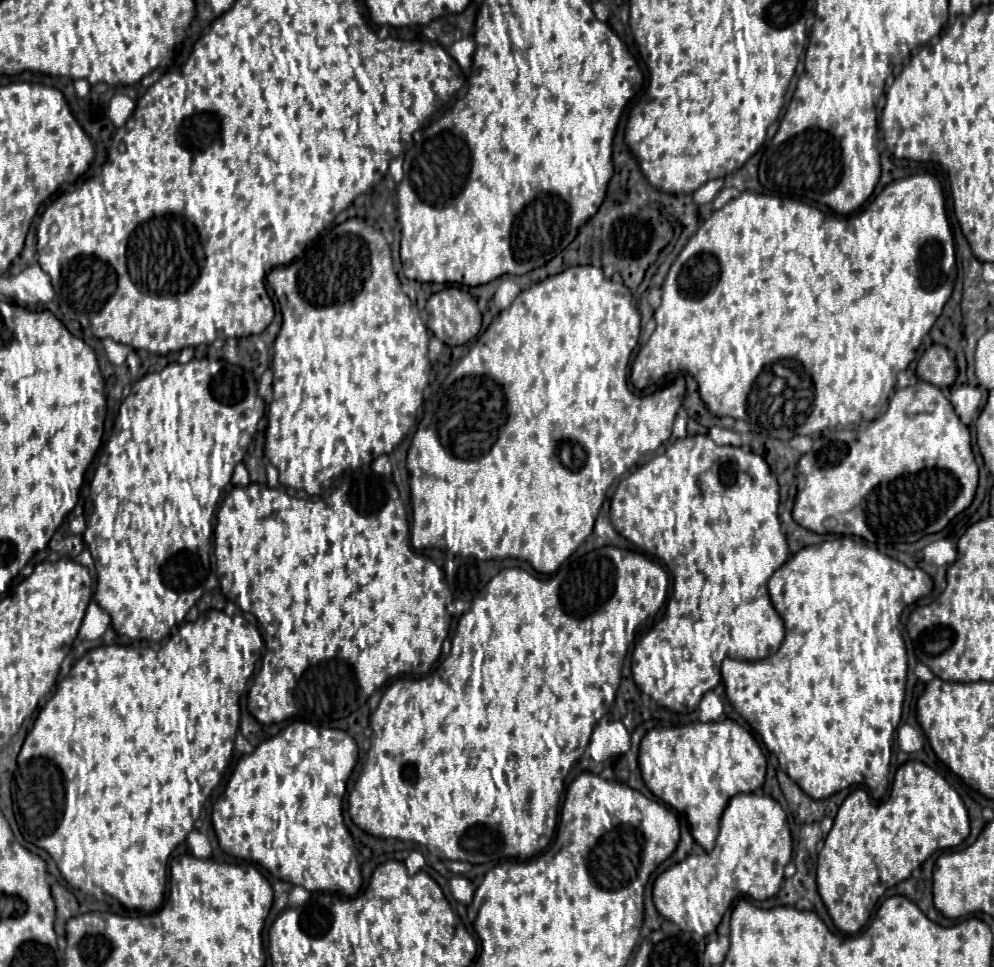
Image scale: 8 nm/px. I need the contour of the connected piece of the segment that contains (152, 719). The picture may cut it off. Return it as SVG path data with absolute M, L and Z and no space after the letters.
M209 610L201 614L197 622L181 624L175 632L175 638L169 636L167 642L159 646L159 650L141 648L141 646L117 646L117 644L93 648L75 666L72 666L69 676L57 684L55 696L49 698L47 704L41 708L33 724L33 730L27 734L23 748L19 752L17 764L19 764L19 774L25 784L17 784L15 796L17 796L17 806L27 824L27 840L35 844L37 848L43 848L57 862L63 878L67 880L71 888L83 890L87 896L95 900L115 898L128 910L150 913L161 908L165 899L171 852L193 830L195 820L199 818L207 796L219 784L219 780L229 766L240 721L239 698L241 696L239 696L239 690L235 688L247 686L247 680L255 672L255 664L263 654L263 647L263 638L257 624L245 620L245 616L241 614L228 616L219 610Z

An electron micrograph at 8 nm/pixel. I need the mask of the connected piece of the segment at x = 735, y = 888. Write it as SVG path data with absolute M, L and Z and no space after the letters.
M737 794L723 812L715 848L711 852L691 854L657 876L653 884L655 908L681 930L689 932L691 920L691 932L709 936L717 930L723 914L737 896L749 896L759 902L775 896L791 854L793 840L783 808L765 794Z

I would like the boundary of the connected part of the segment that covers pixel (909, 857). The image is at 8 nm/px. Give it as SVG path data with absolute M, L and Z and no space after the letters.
M909 760L895 772L889 800L881 804L867 800L867 792L861 788L853 790L845 798L835 816L835 824L825 838L823 850L819 852L819 866L817 866L819 894L837 930L845 934L857 934L871 918L879 898L887 892L887 888L907 880L911 872L919 868L933 852L957 848L967 836L969 836L969 814L963 800L947 784L943 776L939 776L935 770L931 770L919 760Z

